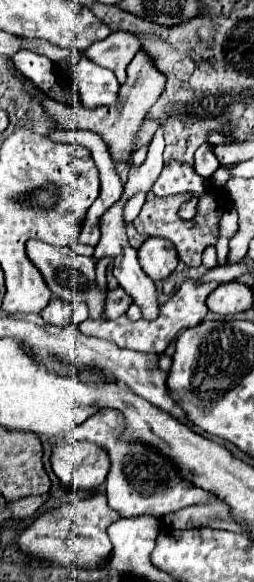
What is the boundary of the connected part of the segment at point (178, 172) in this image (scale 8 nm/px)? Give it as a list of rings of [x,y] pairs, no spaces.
[[[172,158],[166,164],[166,168],[162,170],[160,178],[156,180],[152,192],[160,198],[172,196],[172,194],[182,194],[182,192],[192,192],[194,198],[200,198],[200,194],[204,194],[204,190],[208,190],[208,186],[210,186],[210,182],[200,178],[188,162],[180,162],[180,160]]]

